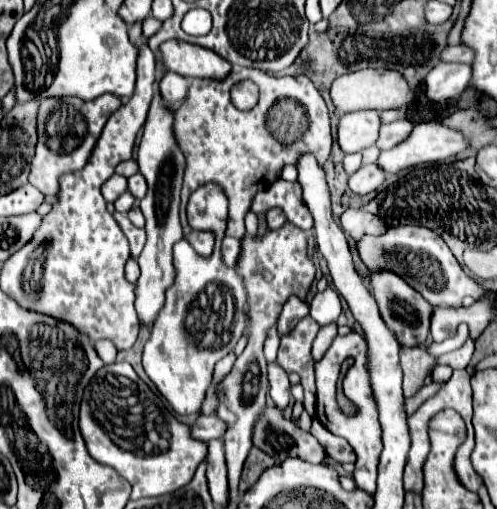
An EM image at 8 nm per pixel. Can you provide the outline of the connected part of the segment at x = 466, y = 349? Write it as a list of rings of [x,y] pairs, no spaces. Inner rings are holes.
[[[468,338],[464,346],[455,352],[446,354],[446,358],[440,358],[440,364],[448,364],[452,369],[466,369],[470,358],[472,358],[475,350],[475,344],[471,338]]]

